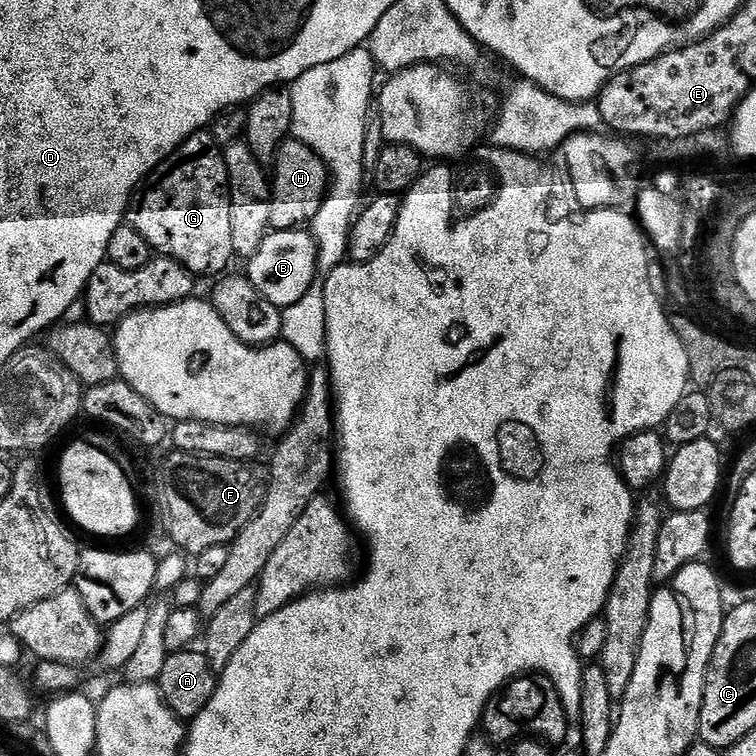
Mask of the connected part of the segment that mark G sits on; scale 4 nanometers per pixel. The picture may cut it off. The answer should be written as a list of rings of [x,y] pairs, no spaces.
[[[201,130],[191,136],[149,174],[148,179],[133,195],[126,220],[134,226],[134,230],[138,230],[138,234],[142,234],[142,238],[146,238],[146,242],[150,242],[153,253],[174,258],[197,278],[216,278],[229,271],[228,263],[234,260],[234,253],[230,242],[228,171],[224,161],[224,148],[216,143],[211,131]]]

